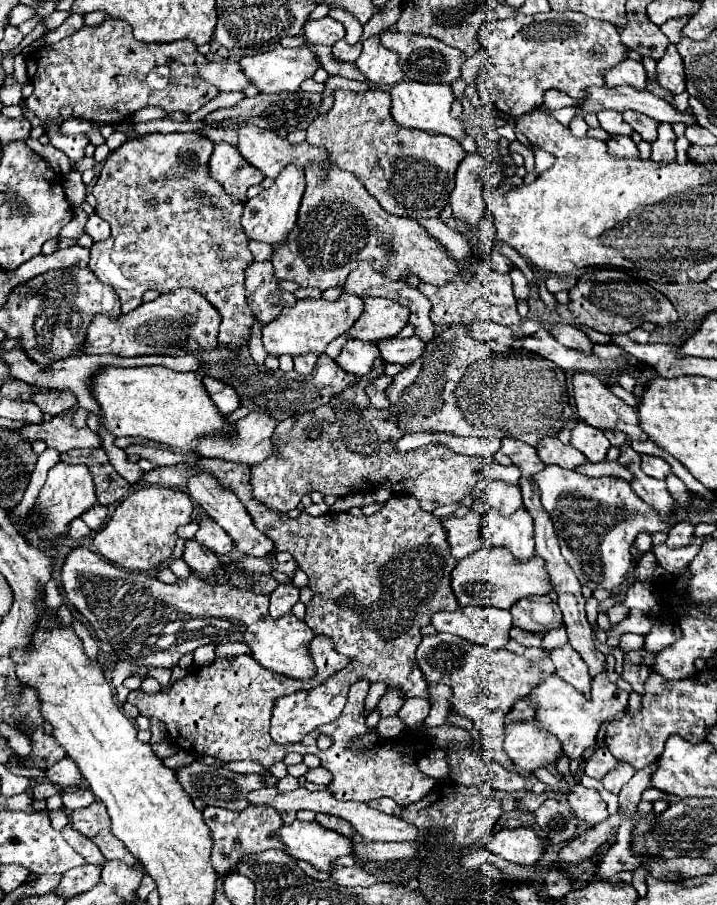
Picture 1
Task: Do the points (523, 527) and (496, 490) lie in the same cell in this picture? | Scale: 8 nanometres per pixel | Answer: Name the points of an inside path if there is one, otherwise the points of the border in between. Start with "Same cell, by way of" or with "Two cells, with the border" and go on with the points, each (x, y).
Two cells, with the border (483, 515), (488, 510), (495, 510), (498, 511), (498, 514), (509, 516), (513, 515), (513, 513), (516, 513), (521, 507), (524, 506)

